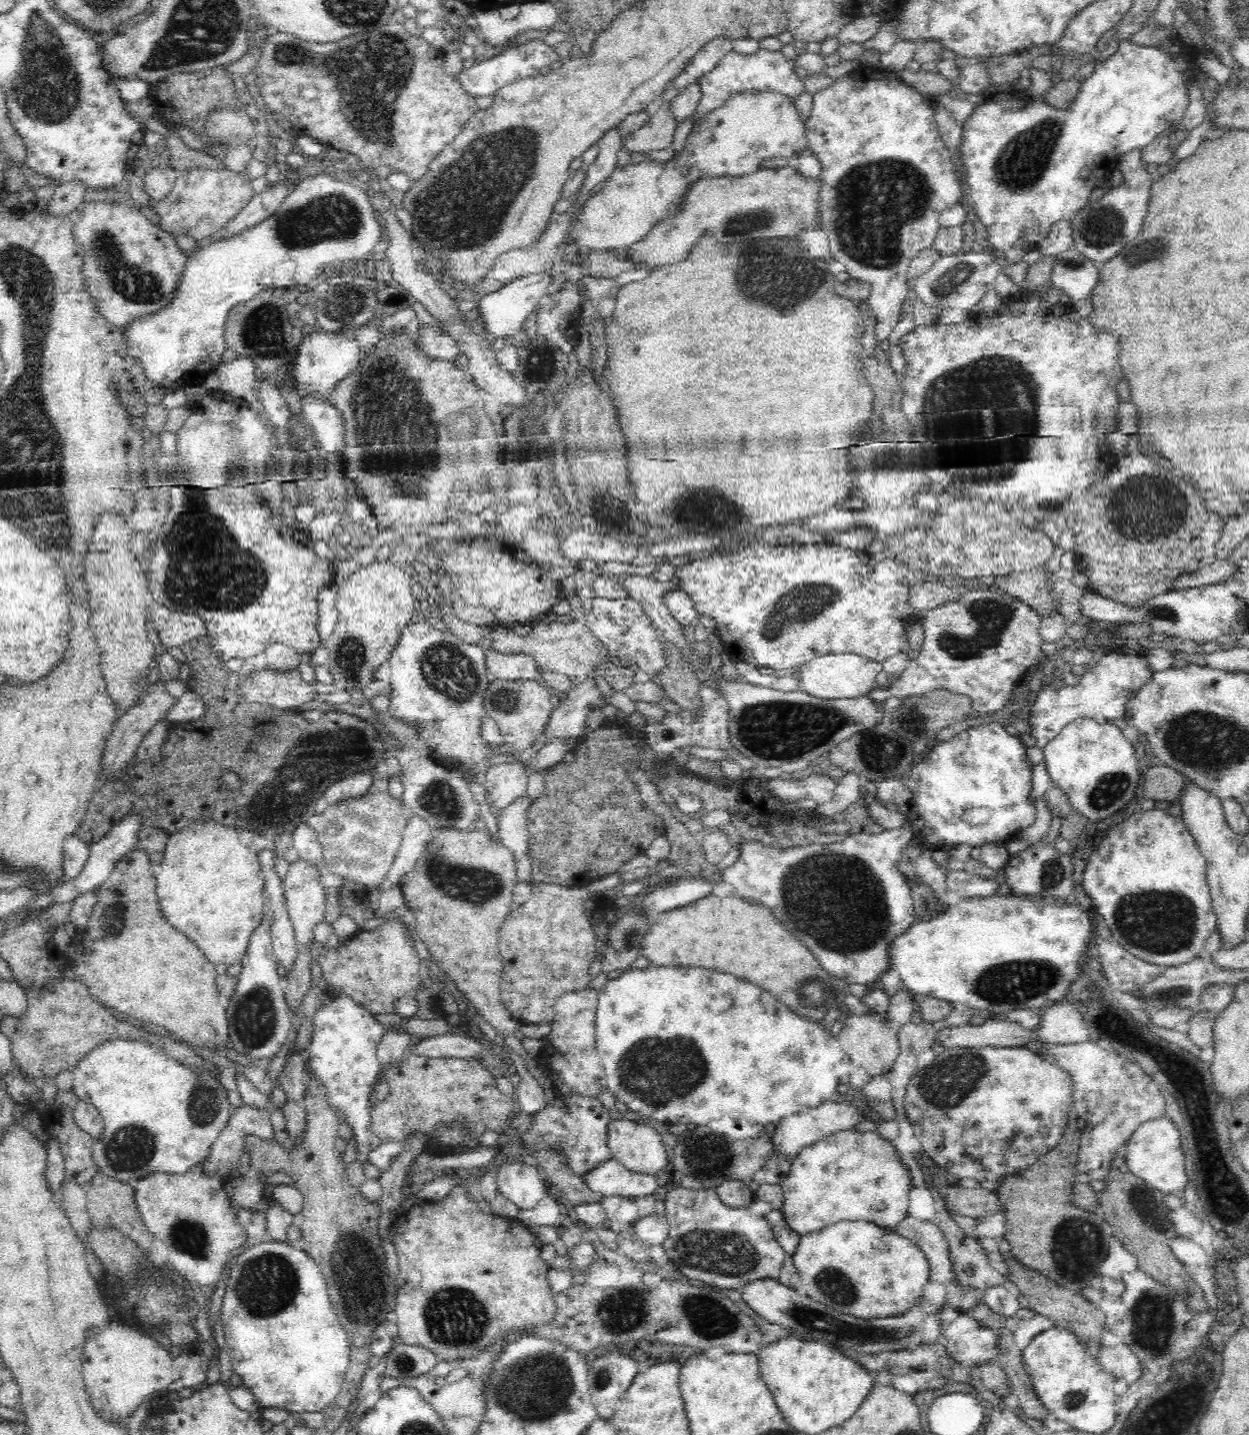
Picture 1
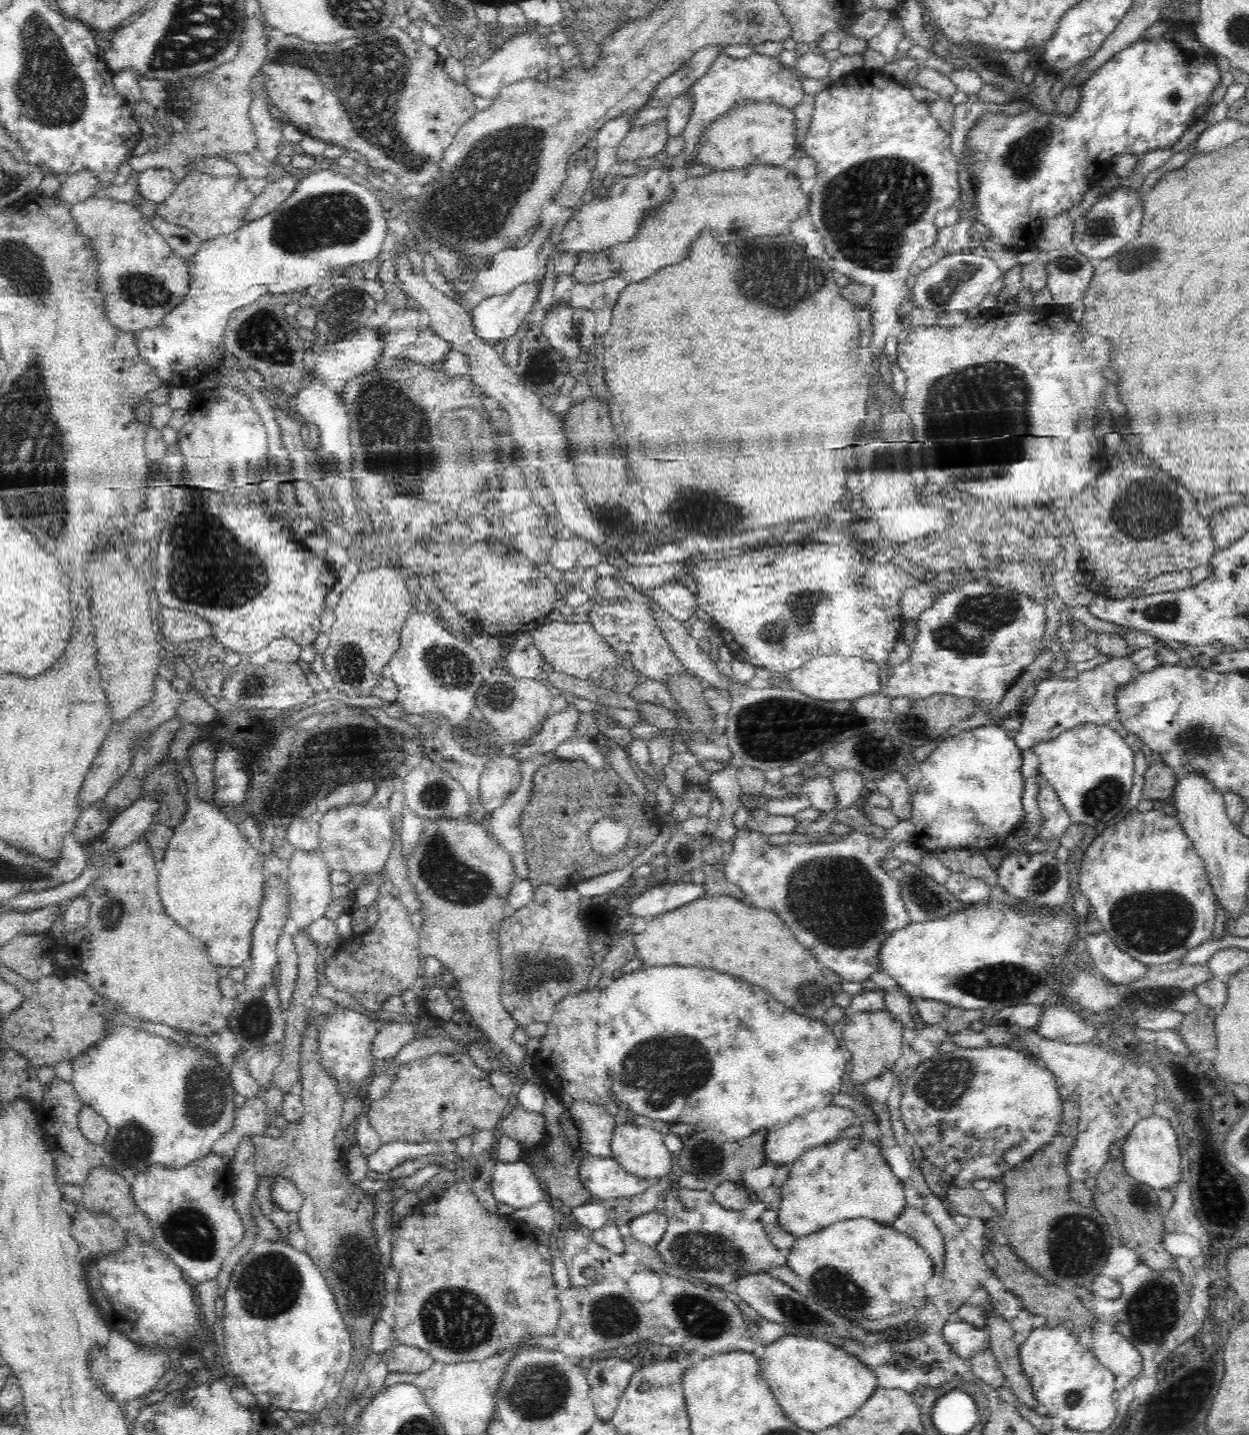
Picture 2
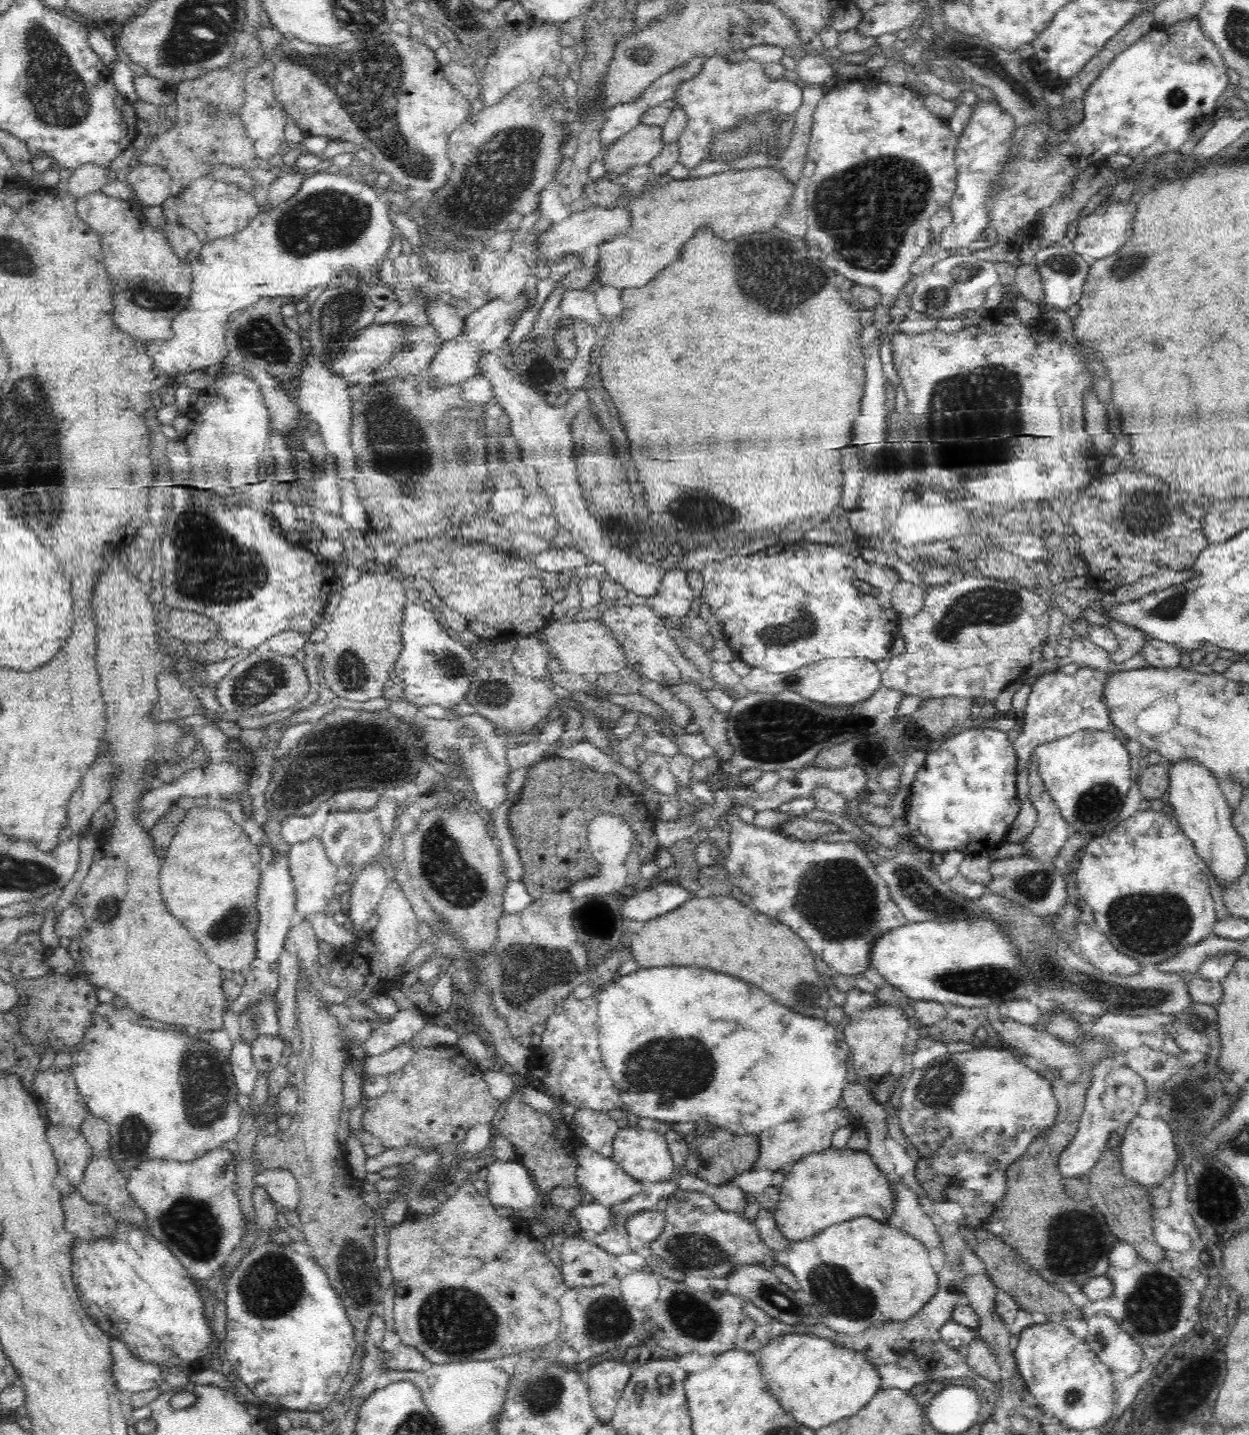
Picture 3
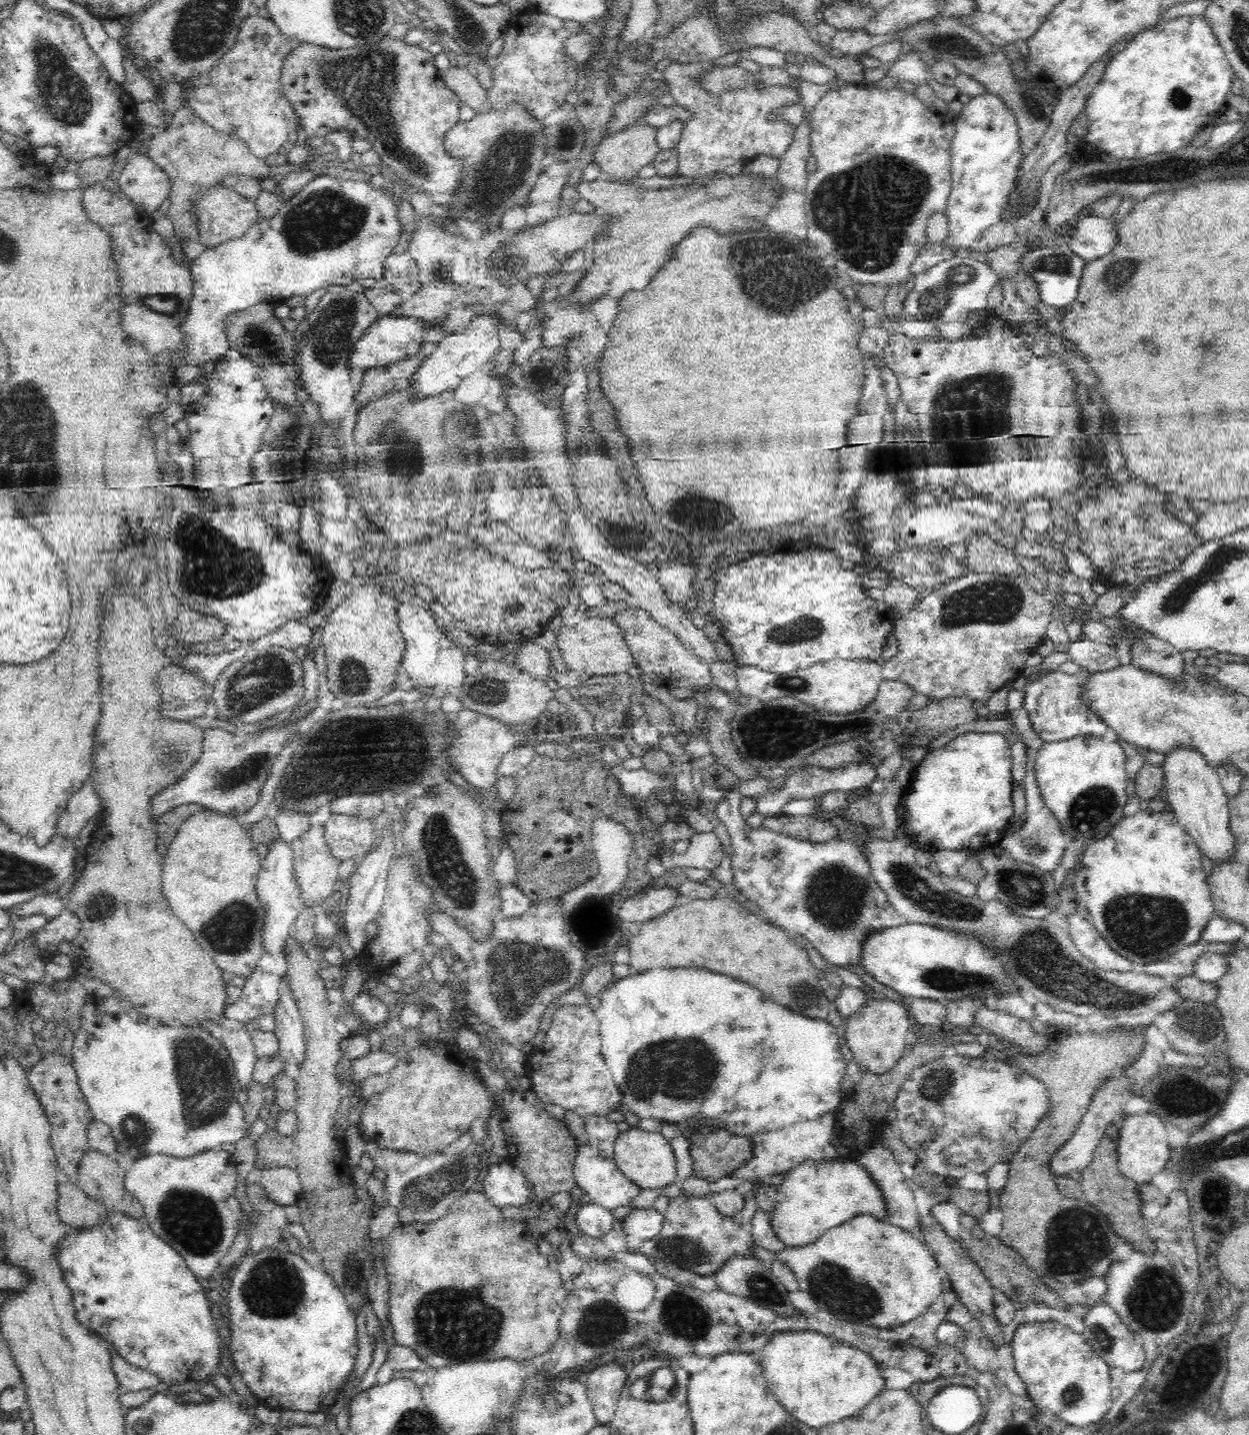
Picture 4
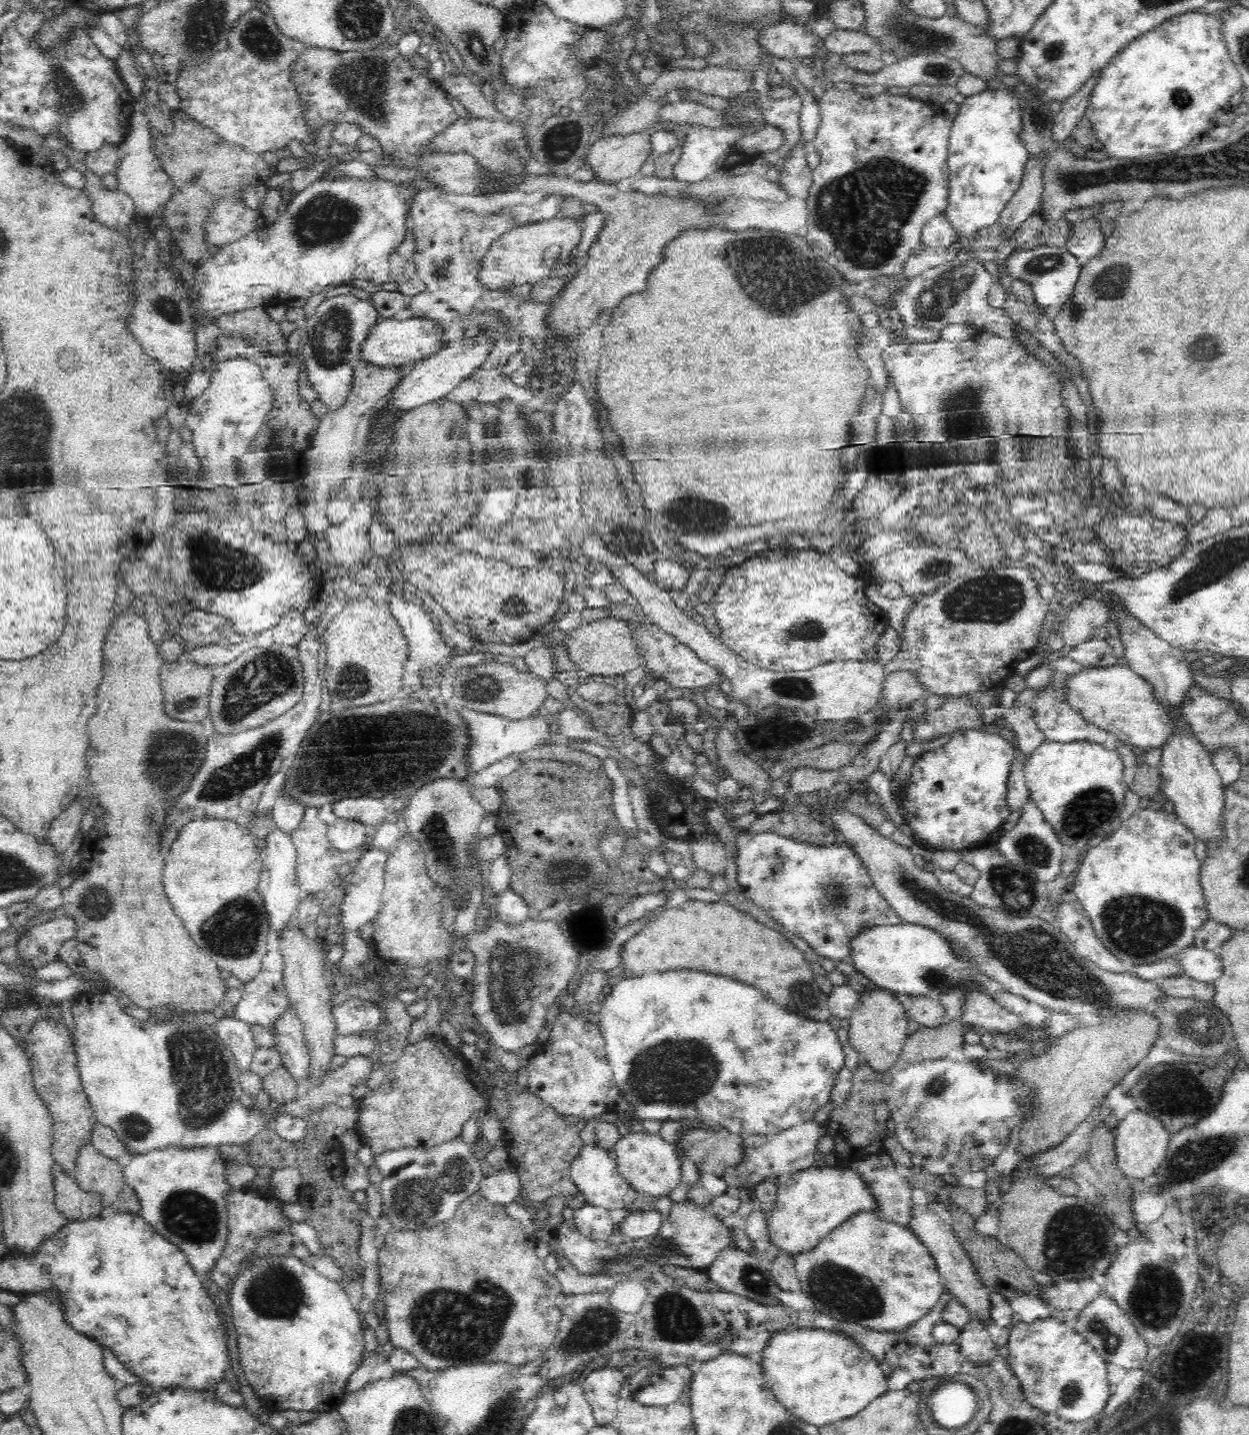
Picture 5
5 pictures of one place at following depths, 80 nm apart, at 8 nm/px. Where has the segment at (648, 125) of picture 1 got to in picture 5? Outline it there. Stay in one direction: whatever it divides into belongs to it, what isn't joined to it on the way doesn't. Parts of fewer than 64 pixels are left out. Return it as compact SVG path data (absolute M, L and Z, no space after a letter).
M652 129L634 134L612 134L593 140L584 163L593 170L595 178L608 183L617 183L634 176L652 150Z

